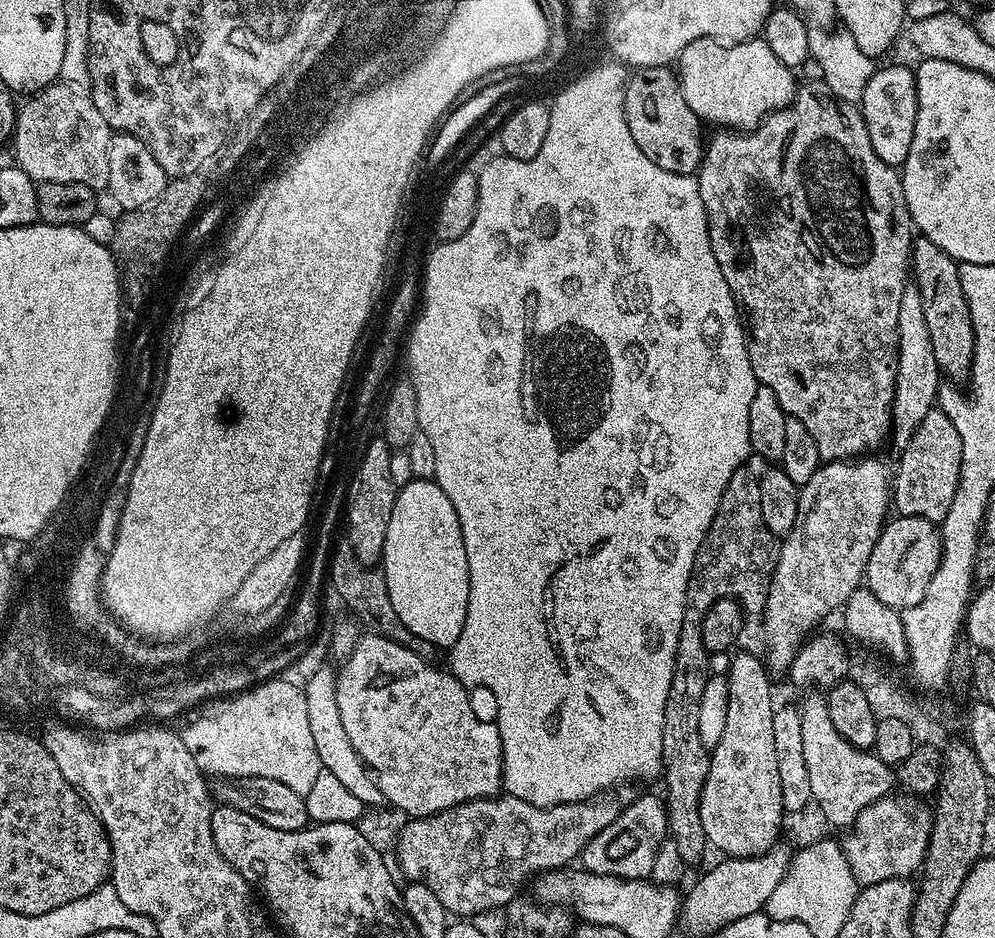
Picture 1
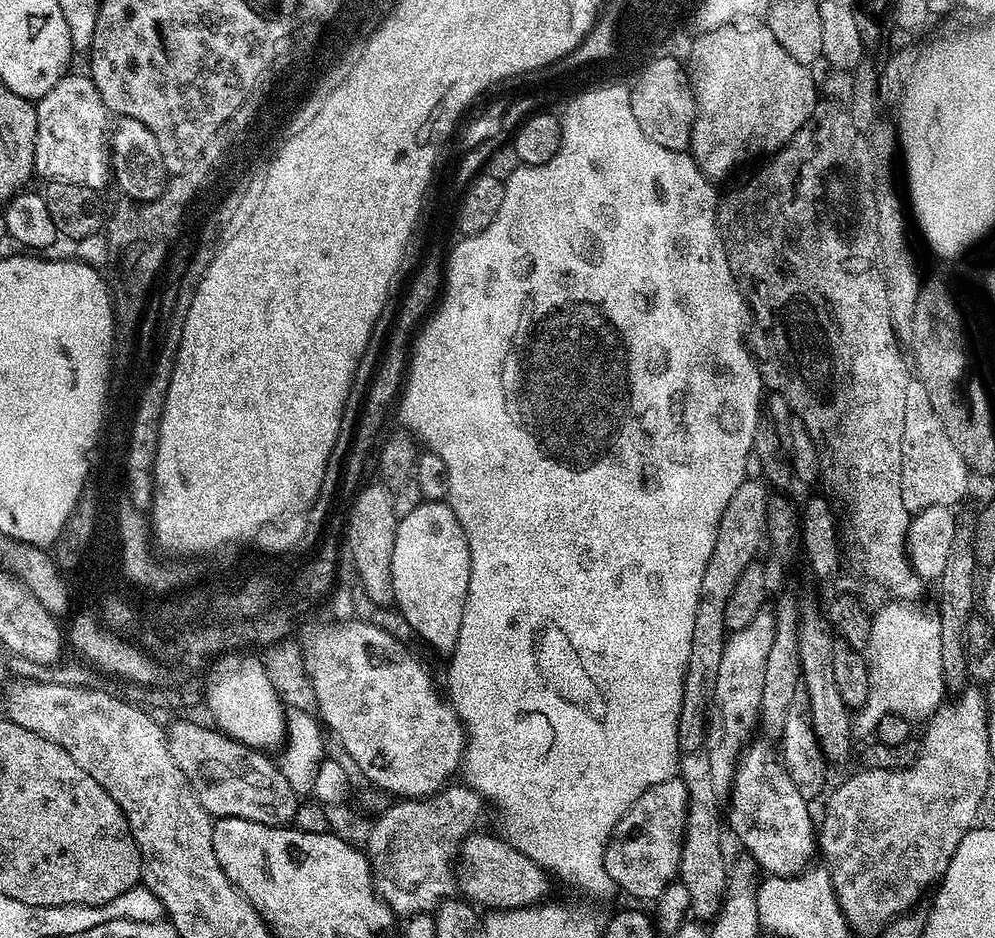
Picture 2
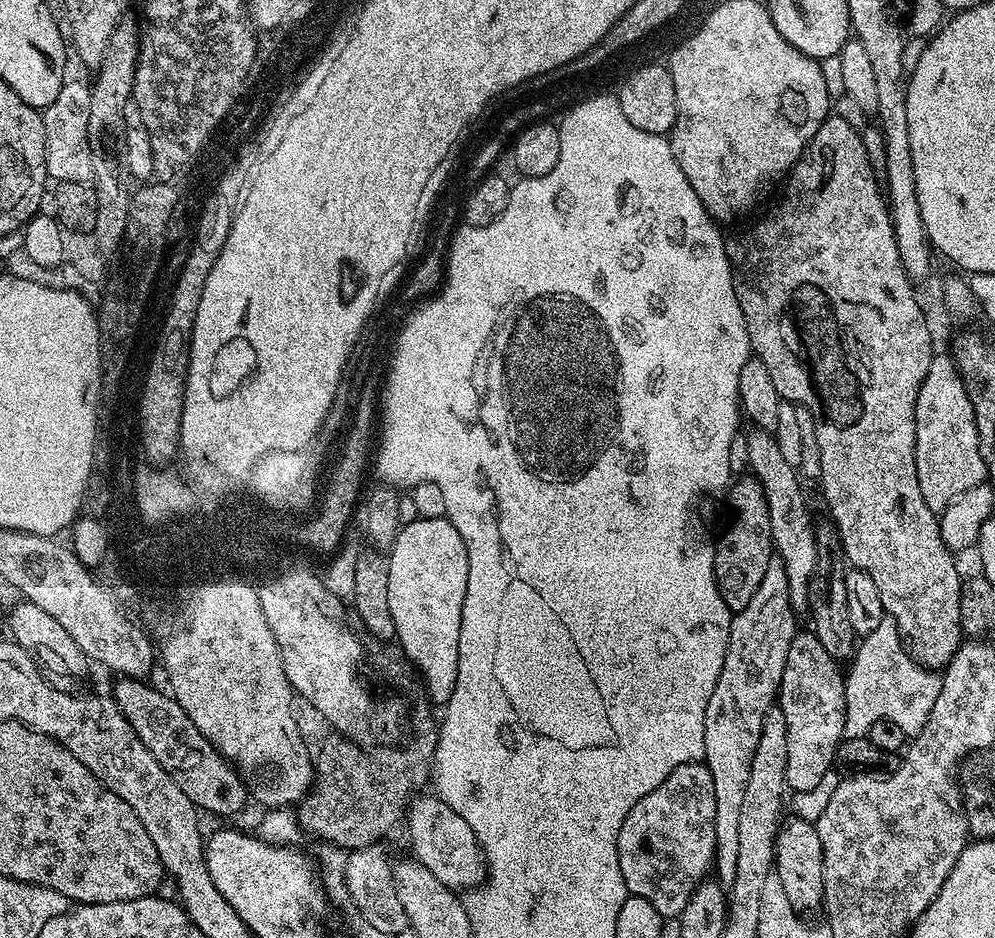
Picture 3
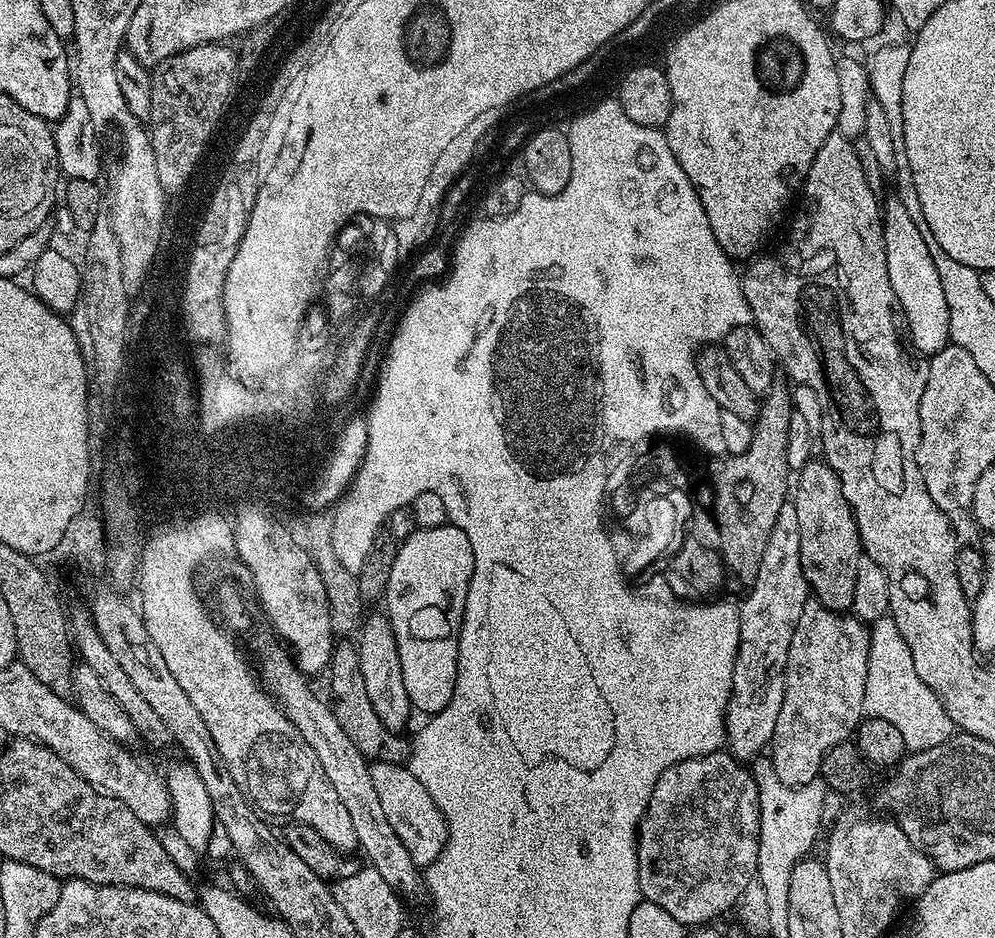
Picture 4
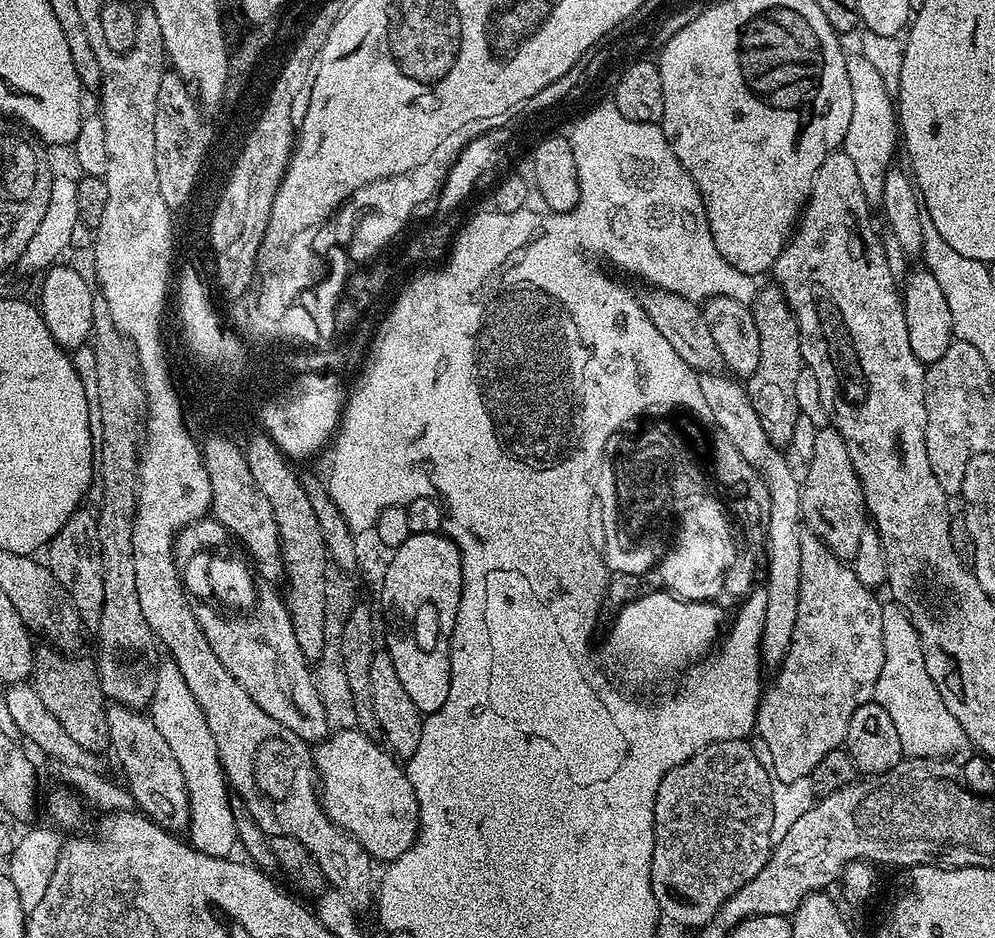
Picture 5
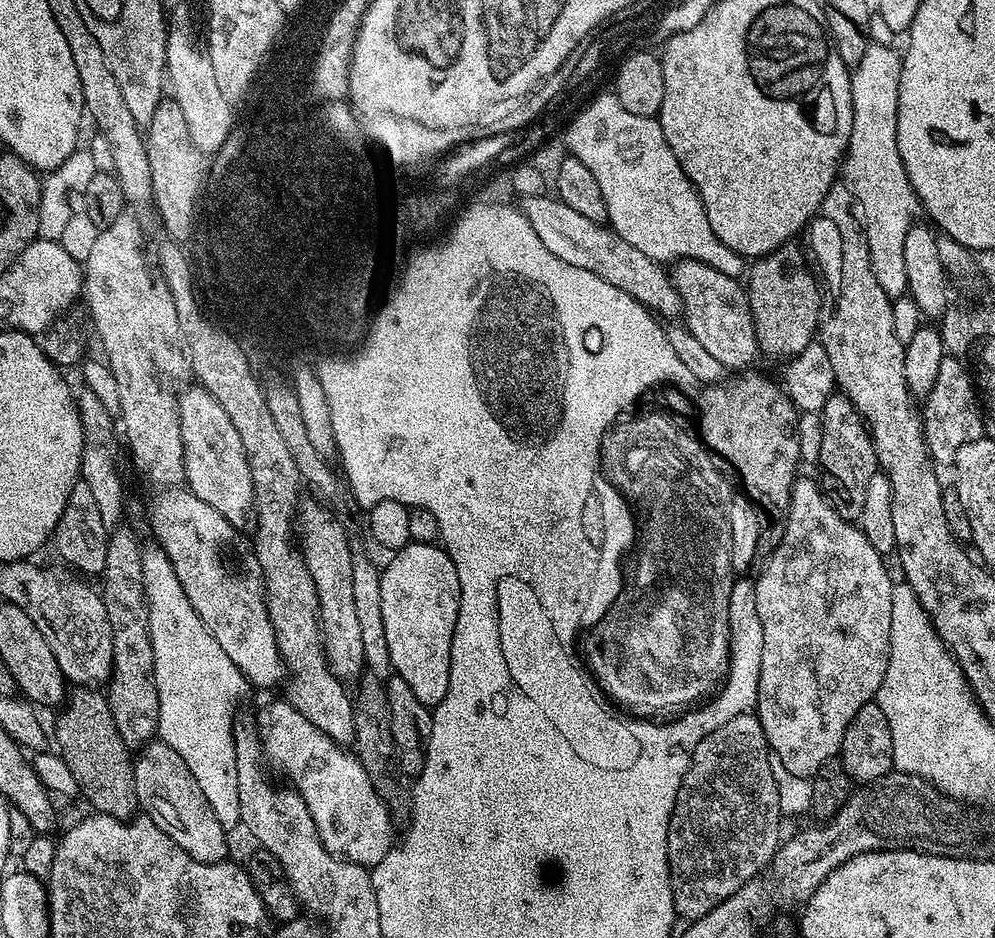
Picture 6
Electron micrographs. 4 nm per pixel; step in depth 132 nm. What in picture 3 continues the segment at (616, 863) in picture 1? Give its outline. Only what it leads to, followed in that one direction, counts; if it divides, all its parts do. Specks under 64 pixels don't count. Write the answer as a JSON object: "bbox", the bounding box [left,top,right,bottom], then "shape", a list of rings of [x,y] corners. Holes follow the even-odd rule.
{"bbox":[618,762,716,917],"shape":[[[697,762],[678,766],[662,786],[650,790],[650,794],[626,814],[626,822],[622,822],[622,830],[618,830],[618,866],[622,866],[622,878],[629,893],[646,898],[660,916],[679,917],[690,902],[690,894],[713,871],[716,859],[715,809],[714,778],[710,778],[707,764]]]}

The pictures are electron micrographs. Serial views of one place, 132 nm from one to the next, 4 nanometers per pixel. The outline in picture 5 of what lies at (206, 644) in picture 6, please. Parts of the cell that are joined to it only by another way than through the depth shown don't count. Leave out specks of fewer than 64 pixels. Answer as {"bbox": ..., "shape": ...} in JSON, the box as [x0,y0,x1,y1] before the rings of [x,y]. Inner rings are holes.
{"bbox":[150,658,238,858],"shape":[[[171,658],[165,659],[165,664],[161,663],[156,669],[156,685],[154,686],[154,698],[150,705],[150,715],[154,726],[158,726],[162,738],[166,738],[167,744],[170,745],[174,758],[178,758],[178,766],[182,766],[182,778],[186,782],[190,814],[192,815],[186,829],[187,839],[192,847],[197,848],[202,854],[214,858],[231,857],[235,853],[232,851],[237,851],[238,841],[236,839],[237,816],[232,809],[234,800],[230,795],[228,777],[224,775],[224,767],[220,761],[218,746],[214,742],[214,734],[210,734],[210,726],[206,724],[202,710],[198,706],[194,694],[190,692],[190,686],[186,686],[186,678],[182,678],[182,670],[178,670],[178,666]]]}

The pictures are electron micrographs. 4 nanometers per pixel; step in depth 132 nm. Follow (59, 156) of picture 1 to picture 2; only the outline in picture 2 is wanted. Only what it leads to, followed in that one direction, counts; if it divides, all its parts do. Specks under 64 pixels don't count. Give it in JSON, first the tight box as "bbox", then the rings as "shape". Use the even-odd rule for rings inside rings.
{"bbox":[35,74,110,189],"shape":[[[65,74],[54,90],[35,101],[35,175],[44,176],[45,181],[74,182],[96,189],[110,176],[110,113],[92,77],[72,75]]]}

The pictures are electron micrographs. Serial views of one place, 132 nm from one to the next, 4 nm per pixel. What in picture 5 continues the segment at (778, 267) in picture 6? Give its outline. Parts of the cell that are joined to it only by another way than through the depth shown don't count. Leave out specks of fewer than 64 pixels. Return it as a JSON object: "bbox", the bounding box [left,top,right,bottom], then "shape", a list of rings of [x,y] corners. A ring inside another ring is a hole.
{"bbox":[747,286,804,449],"shape":[[[775,286],[761,287],[750,307],[754,326],[758,326],[758,370],[747,377],[748,396],[761,419],[766,438],[773,447],[783,449],[793,437],[795,422],[800,416],[794,391],[798,374],[804,369],[798,322],[782,290]]]}

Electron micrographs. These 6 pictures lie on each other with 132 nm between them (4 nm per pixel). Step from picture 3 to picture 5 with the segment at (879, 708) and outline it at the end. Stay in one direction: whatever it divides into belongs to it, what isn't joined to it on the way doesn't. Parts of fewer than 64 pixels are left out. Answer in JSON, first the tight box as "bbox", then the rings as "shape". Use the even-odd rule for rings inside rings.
{"bbox":[874,602,969,760],"shape":[[[895,602],[882,603],[882,674],[878,674],[874,702],[890,714],[902,738],[905,757],[920,756],[926,760],[952,758],[969,743],[958,718],[946,710],[942,694],[934,686],[930,674],[926,674],[926,662],[922,658],[922,642],[918,630],[912,625],[907,612]]]}

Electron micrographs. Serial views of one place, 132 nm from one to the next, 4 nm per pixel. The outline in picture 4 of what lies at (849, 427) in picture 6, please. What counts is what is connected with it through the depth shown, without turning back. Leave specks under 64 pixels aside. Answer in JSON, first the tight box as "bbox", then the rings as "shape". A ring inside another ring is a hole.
{"bbox":[794,458,862,613],"shape":[[[811,458],[795,473],[794,488],[795,484],[794,503],[798,510],[798,530],[802,534],[802,570],[811,595],[831,612],[847,613],[852,607],[854,582],[860,577],[858,562],[862,549],[852,507],[850,502],[846,502],[846,494],[842,494],[842,482],[838,482],[838,474],[827,462],[820,458]]]}

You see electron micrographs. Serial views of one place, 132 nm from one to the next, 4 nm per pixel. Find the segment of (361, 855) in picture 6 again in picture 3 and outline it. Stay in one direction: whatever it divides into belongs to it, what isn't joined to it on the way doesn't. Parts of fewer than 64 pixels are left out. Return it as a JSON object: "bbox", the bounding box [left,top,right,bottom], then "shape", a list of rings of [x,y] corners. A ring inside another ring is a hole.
{"bbox":[406,794,486,890],"shape":[[[417,794],[412,797],[406,809],[406,825],[408,824],[408,840],[412,843],[411,855],[442,886],[453,890],[471,890],[479,888],[486,880],[486,861],[484,849],[481,848],[478,838],[474,838],[474,830],[446,802],[442,802],[435,794],[423,796]]]}

